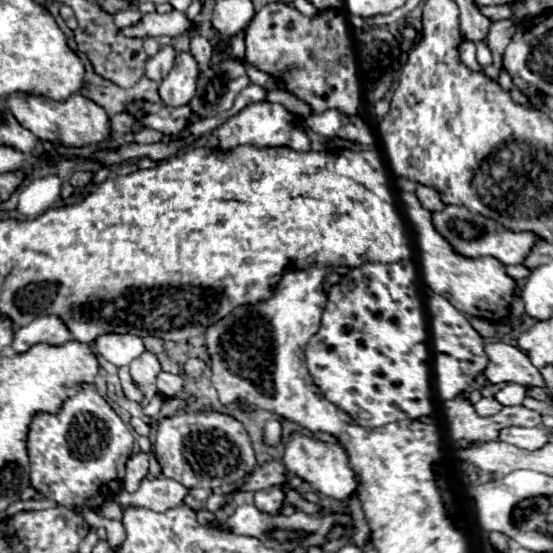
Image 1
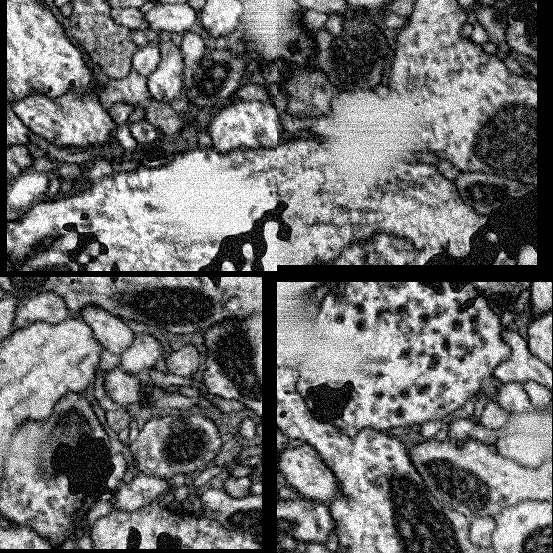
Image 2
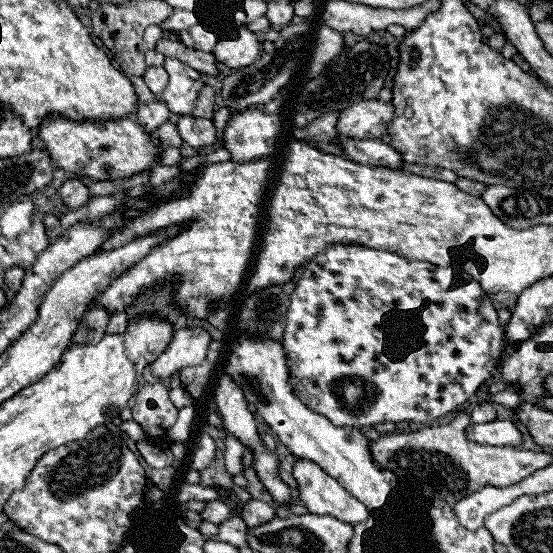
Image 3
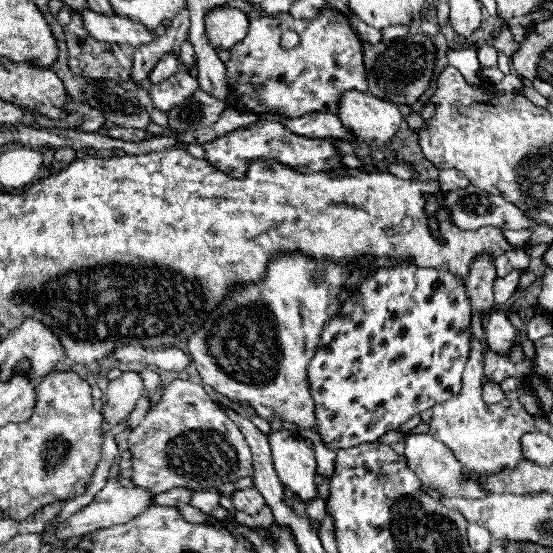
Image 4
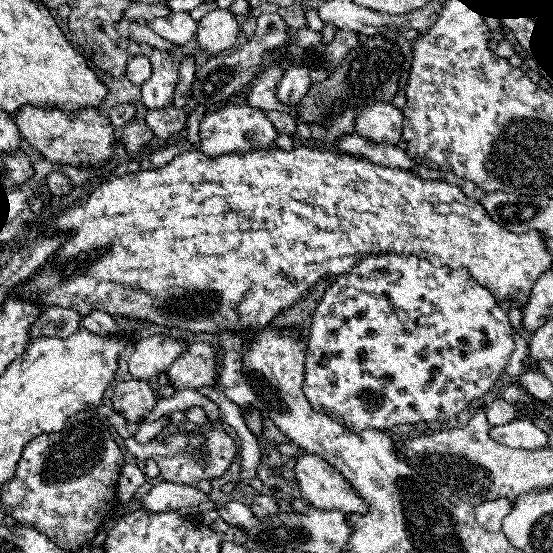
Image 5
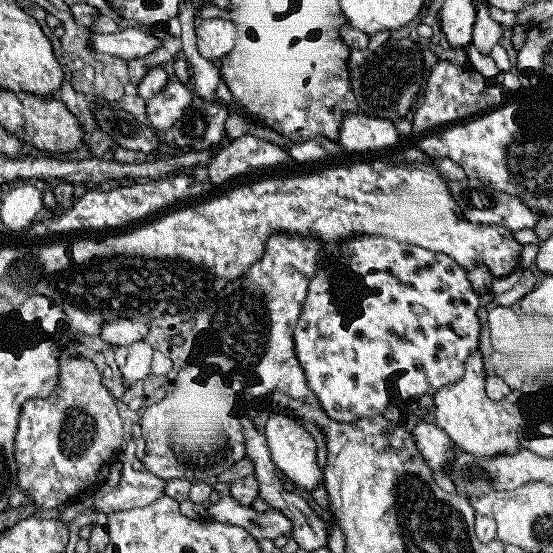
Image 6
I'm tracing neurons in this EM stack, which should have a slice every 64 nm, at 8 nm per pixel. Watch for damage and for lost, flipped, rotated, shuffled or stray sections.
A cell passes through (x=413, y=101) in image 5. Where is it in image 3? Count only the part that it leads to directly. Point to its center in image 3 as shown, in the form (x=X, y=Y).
(x=463, y=107)

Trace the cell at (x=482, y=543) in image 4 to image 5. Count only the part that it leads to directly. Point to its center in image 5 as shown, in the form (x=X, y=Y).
(x=489, y=516)

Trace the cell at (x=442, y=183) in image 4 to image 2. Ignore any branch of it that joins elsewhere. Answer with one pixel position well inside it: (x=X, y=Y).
(x=447, y=169)

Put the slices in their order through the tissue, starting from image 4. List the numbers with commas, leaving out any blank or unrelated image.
4, 6, 1, 2, 5, 3

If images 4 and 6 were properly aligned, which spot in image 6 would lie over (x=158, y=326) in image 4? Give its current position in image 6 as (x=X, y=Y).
(x=163, y=305)

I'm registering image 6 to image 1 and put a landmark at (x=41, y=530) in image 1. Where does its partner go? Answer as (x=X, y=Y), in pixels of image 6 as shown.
(x=22, y=541)

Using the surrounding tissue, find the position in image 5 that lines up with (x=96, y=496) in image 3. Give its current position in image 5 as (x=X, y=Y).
(x=80, y=489)

